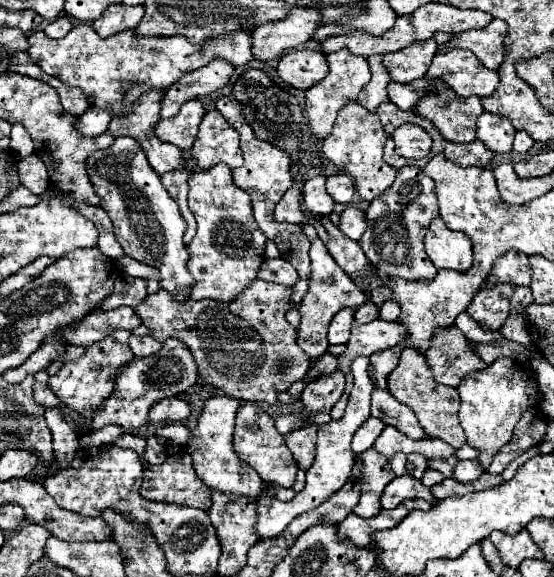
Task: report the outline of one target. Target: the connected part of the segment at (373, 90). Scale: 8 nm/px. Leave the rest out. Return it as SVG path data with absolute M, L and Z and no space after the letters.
M371 55L369 67L371 67L371 81L359 95L359 105L363 105L367 111L375 111L383 101L387 101L387 83L391 77L387 75L387 69L383 69L383 55Z

